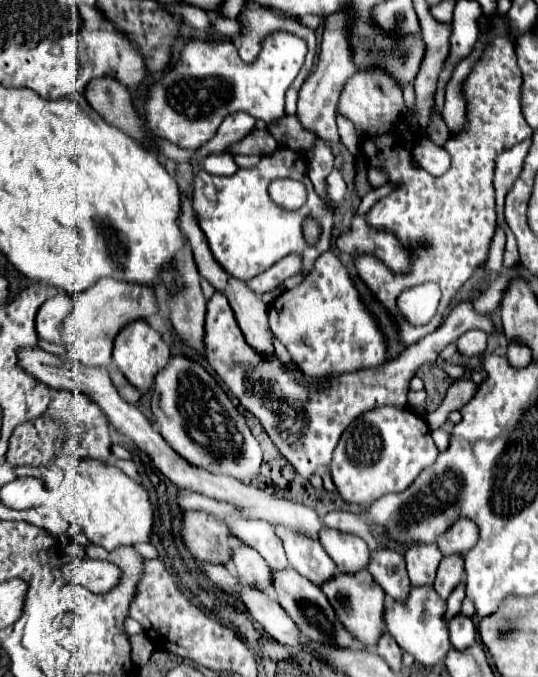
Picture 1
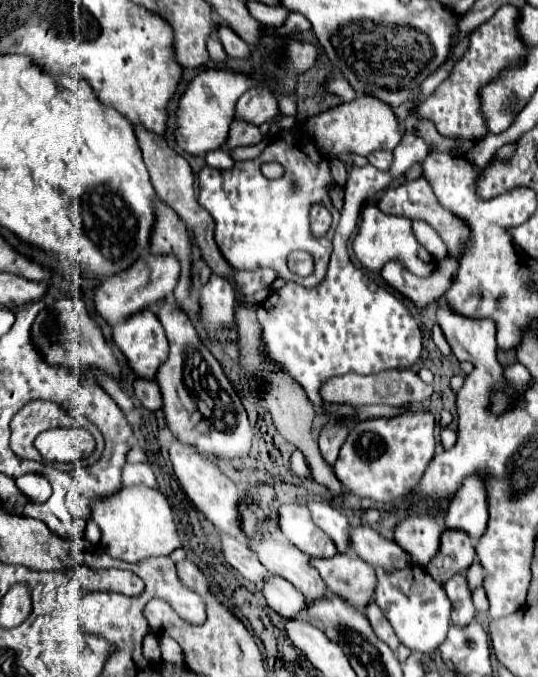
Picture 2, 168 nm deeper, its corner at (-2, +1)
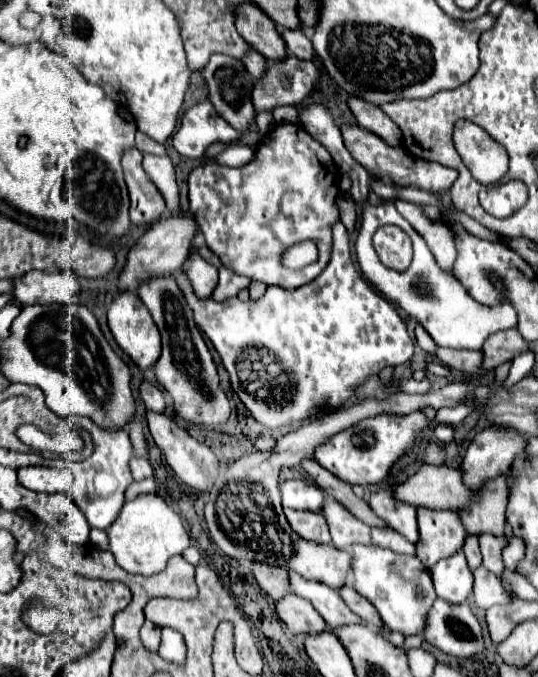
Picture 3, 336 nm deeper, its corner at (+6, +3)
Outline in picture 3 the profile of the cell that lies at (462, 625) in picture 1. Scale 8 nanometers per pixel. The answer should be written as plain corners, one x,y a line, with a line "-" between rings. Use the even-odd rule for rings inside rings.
462,551
438,561
430,569
430,575
440,599
446,599
452,603
468,601
472,593
474,577
472,577
472,571
468,569
468,563

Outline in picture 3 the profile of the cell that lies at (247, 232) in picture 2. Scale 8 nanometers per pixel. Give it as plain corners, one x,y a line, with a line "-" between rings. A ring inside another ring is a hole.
284,123
284,125
278,125
274,131
270,131
266,135
266,143
262,143
258,149
256,149
256,155
250,163
242,165
242,167
224,167
224,165
218,165
216,161
206,161
202,165
198,165
196,169
192,169
190,177
188,177
188,187
190,187
190,211
194,213
196,221
198,221
198,227
202,229
204,237
206,237
206,245
220,257
220,261
232,269
234,273
240,273
240,275
246,275
250,279
256,279
256,281
264,281
266,285
278,285
278,287
284,287
284,289
296,289
296,287
302,287
306,283
310,283
312,279
316,279
320,275
320,269
326,269
328,265
328,257
332,253
332,225
340,221
340,211
338,211
338,169
334,169
334,161
330,157
330,153
318,143
314,141
306,131
304,127
300,125
294,125
294,123
-
298,241
314,241
316,247
318,247
318,261
300,269
300,271
290,271
282,265
282,253
292,247
294,243

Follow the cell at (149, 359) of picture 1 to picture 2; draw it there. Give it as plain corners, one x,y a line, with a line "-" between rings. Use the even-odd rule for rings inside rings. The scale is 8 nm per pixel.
144,309
132,317
128,317
126,321
122,321
120,325
114,327
114,343
116,347
122,351
122,355
128,361
128,367
142,379
152,381
158,367
168,359
168,341
164,335
164,329
158,321
158,317
150,311

